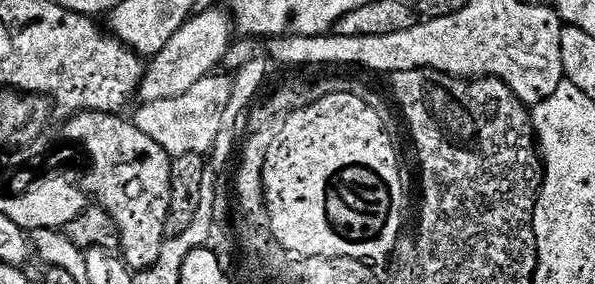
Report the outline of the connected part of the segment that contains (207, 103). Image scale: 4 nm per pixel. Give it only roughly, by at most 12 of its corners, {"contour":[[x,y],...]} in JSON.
{"contour":[[211,73],[142,104],[135,126],[172,157],[210,150],[228,98]]}

